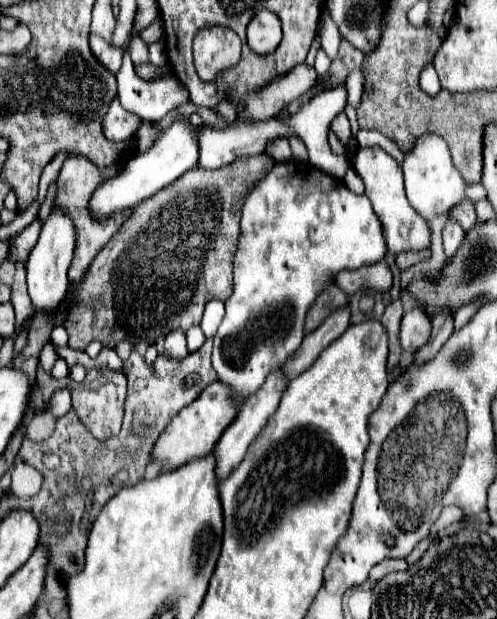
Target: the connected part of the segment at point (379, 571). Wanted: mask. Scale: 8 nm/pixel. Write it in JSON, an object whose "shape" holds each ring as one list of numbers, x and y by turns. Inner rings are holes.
{"shape":[[385,559,385,561,377,563,371,569,371,581,379,581,379,579,383,579,385,575,389,575,393,571,407,571,407,569,409,569,409,563,407,561,401,561,401,559]]}

